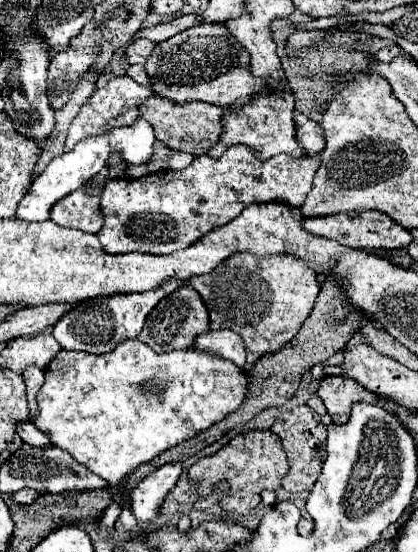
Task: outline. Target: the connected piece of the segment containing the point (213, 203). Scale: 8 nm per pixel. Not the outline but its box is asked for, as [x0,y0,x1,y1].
[97,146,319,254]

